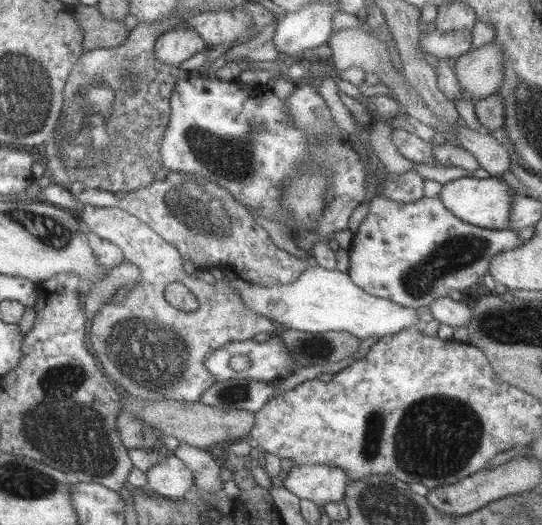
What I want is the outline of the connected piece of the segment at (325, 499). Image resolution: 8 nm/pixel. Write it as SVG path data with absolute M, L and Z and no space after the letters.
M323 465L296 466L289 472L284 480L284 485L302 500L314 501L317 505L324 507L328 503L343 501L347 486L350 484L350 477L341 468L331 468Z

